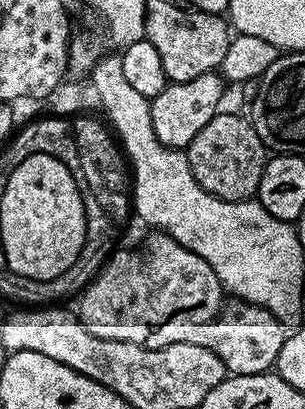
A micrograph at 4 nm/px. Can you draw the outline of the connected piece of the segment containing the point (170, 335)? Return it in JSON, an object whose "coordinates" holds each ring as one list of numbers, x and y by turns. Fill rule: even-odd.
{"coordinates":[[163,231,149,232,144,246,133,253,113,252,103,269,94,280,79,294,80,309,78,316,81,323,98,335,98,339,118,339,122,343,138,343,142,347,157,349,174,343,194,343,206,347,222,359,225,370,232,375,254,375,269,372,282,351,286,336,285,326,270,311,257,305,231,303,227,305,224,288,220,285,218,275,194,251,182,247,169,233]]}

